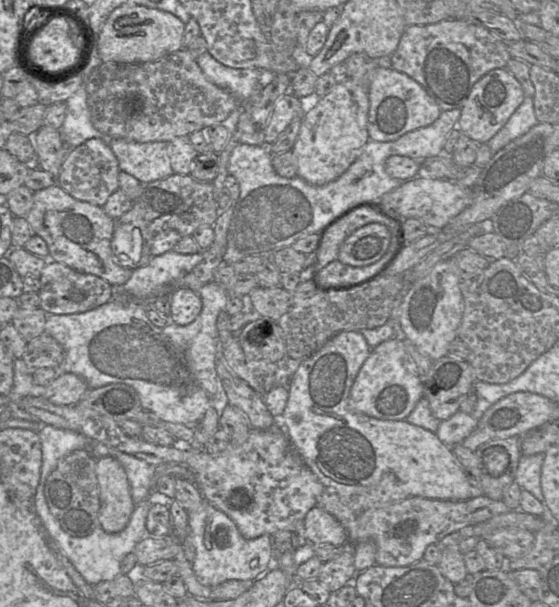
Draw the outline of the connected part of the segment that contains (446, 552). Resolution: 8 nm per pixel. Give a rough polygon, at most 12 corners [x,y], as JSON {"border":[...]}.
{"border":[[456,531],[437,544],[442,575],[456,584],[468,575]]}

